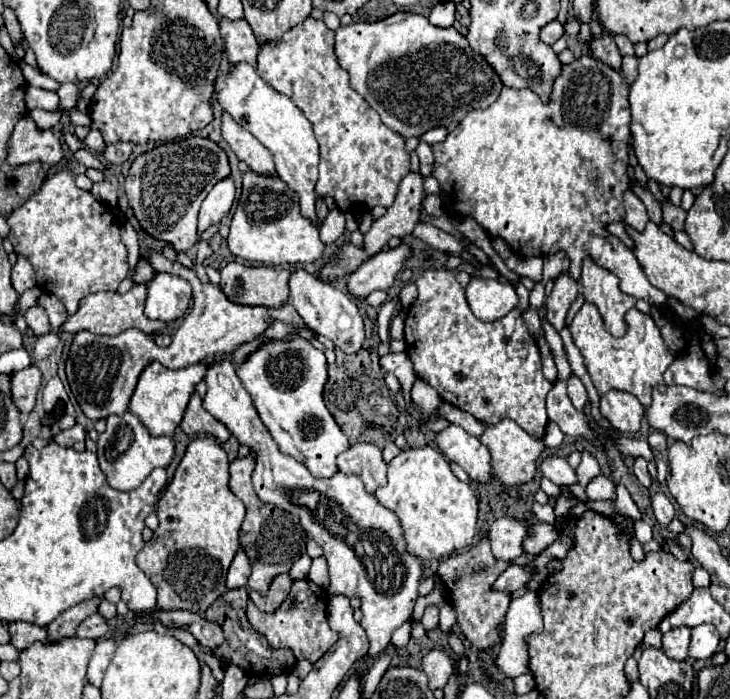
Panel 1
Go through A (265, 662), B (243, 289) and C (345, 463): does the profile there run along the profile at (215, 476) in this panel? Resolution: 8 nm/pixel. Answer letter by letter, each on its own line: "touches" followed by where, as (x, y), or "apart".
A: touches (215, 600)
B: apart
C: apart

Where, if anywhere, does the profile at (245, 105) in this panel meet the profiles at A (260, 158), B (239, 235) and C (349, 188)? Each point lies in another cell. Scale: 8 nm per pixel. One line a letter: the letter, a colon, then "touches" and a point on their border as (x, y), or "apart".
A: touches (255, 137)
B: touches (299, 199)
C: touches (305, 117)

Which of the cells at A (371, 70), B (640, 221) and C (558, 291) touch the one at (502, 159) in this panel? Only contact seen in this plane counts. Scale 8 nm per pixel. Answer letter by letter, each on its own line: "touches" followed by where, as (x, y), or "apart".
A: touches (483, 108)
B: touches (623, 204)
C: touches (571, 276)

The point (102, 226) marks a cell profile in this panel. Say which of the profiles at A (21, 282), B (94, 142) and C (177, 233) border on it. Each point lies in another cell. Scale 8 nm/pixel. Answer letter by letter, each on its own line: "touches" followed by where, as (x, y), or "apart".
A: touches (31, 265)
B: apart
C: apart

